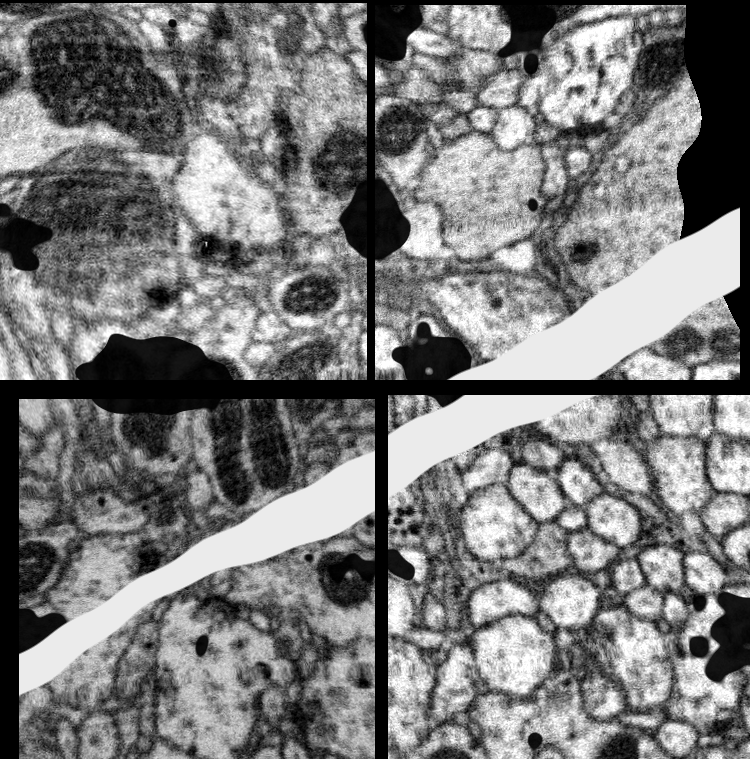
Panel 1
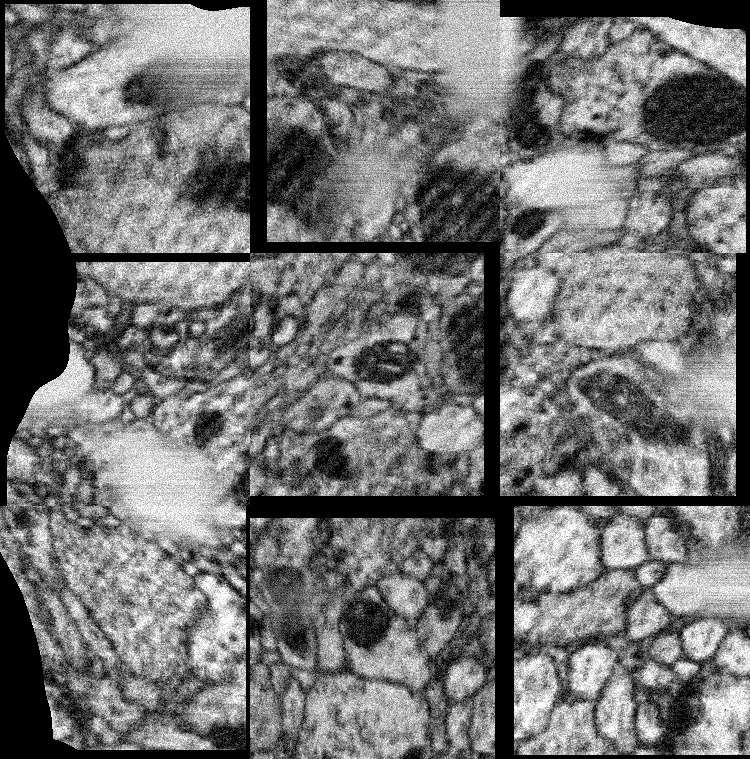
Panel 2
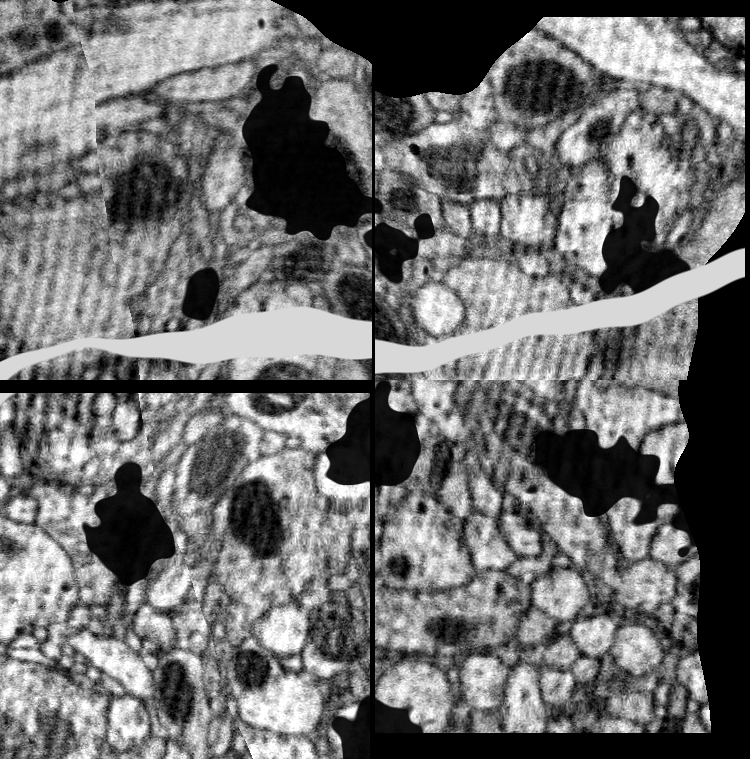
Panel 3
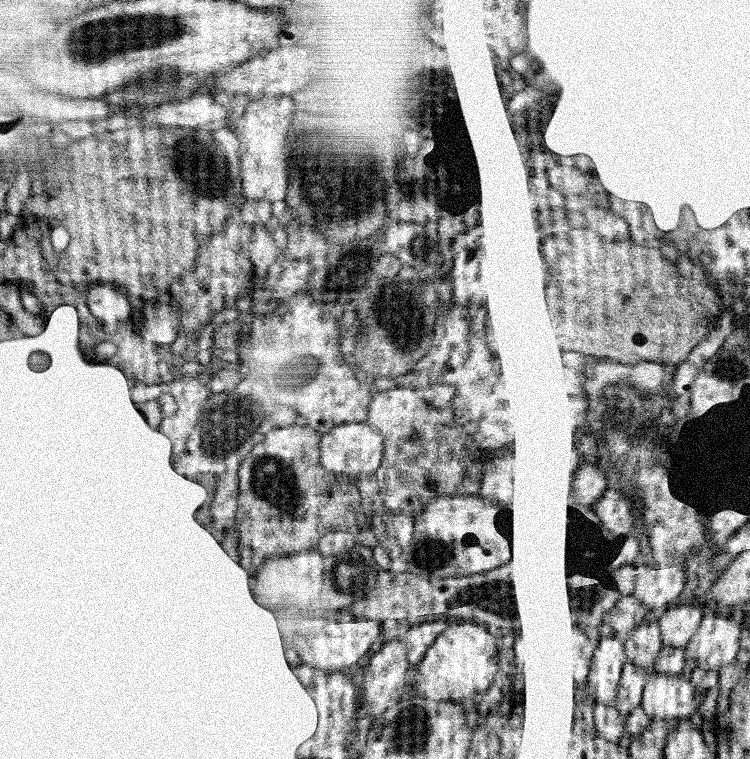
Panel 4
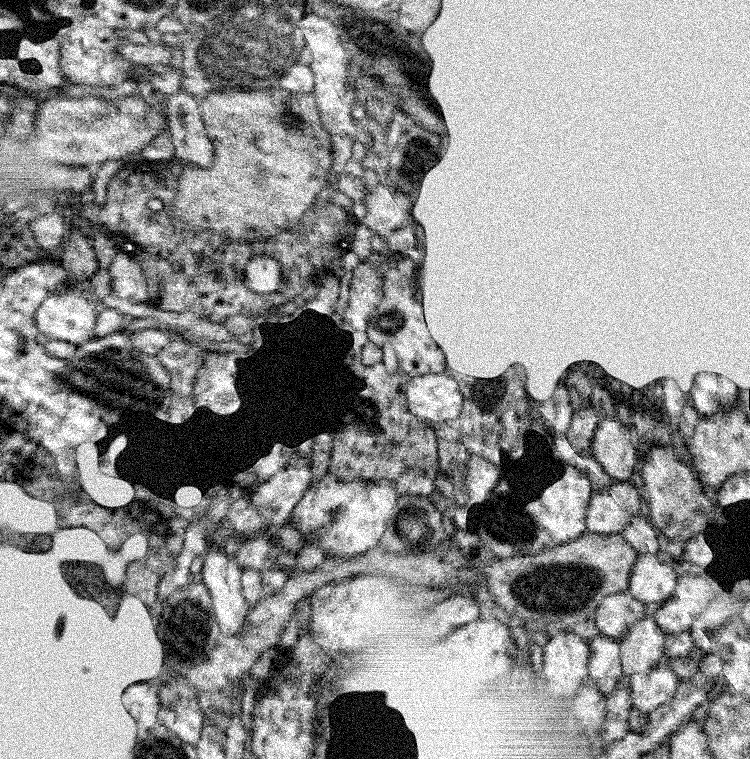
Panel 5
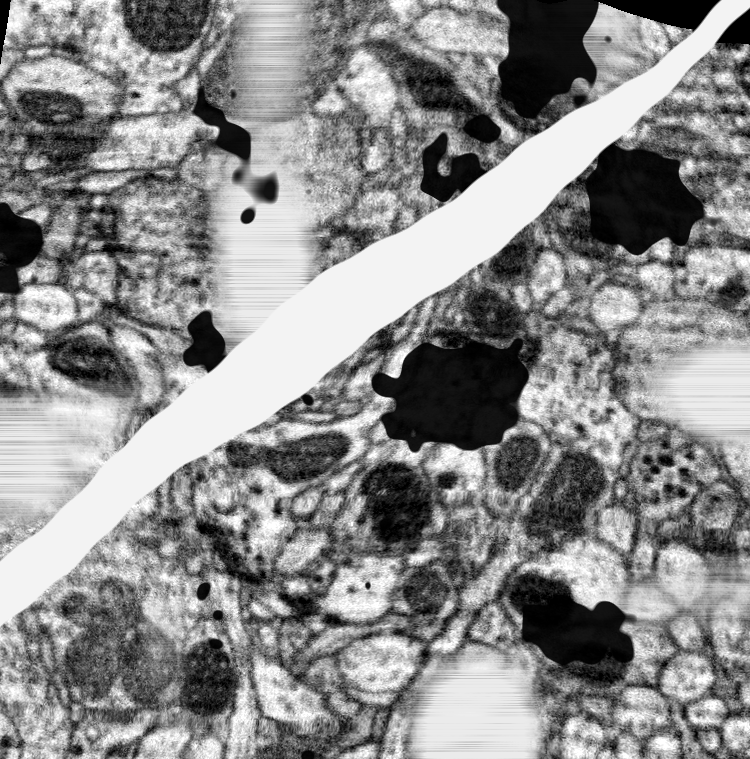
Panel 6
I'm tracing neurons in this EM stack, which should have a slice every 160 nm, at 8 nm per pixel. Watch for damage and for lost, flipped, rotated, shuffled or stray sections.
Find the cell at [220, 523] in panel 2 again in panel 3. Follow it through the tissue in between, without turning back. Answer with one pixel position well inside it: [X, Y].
[150, 624]

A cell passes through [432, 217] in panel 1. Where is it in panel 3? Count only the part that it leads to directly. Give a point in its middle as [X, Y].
[435, 310]

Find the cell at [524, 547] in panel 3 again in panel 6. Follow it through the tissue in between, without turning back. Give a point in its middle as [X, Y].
[682, 571]

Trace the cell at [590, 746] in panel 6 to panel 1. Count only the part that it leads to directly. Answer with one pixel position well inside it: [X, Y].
[569, 602]

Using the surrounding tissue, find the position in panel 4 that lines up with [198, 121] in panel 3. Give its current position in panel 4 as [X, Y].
[235, 127]

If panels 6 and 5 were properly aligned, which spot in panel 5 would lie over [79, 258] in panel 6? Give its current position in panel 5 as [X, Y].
[105, 261]

